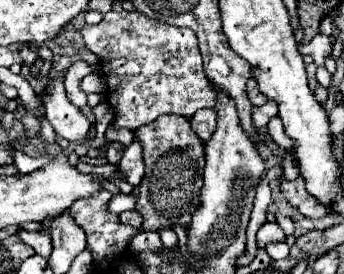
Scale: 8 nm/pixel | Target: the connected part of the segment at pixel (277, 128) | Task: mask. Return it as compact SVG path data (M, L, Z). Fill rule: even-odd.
M275 116L275 118L267 124L267 128L269 128L271 138L273 138L281 148L287 148L287 150L293 148L293 140L285 134L285 128L283 128L283 122L281 122L279 116Z

